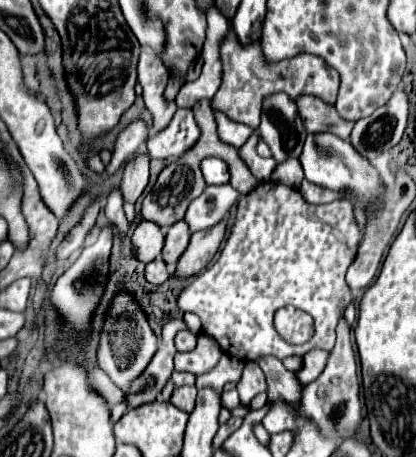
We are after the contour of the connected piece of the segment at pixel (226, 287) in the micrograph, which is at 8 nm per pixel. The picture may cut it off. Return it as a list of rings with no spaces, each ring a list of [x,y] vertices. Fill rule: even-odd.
[[[262,182],[252,192],[240,196],[238,200],[240,222],[230,230],[230,236],[220,252],[220,258],[194,274],[190,282],[180,290],[176,304],[182,312],[192,312],[202,320],[202,332],[218,342],[224,352],[238,356],[240,360],[252,360],[260,356],[304,356],[312,348],[332,350],[336,340],[336,326],[348,304],[354,302],[352,290],[348,288],[344,276],[348,266],[354,262],[360,242],[364,238],[362,228],[356,222],[354,206],[350,200],[336,200],[330,204],[310,204],[304,196],[290,186],[276,182]],[[282,306],[296,306],[314,318],[314,336],[302,346],[292,346],[282,342],[272,326],[274,312]]]

